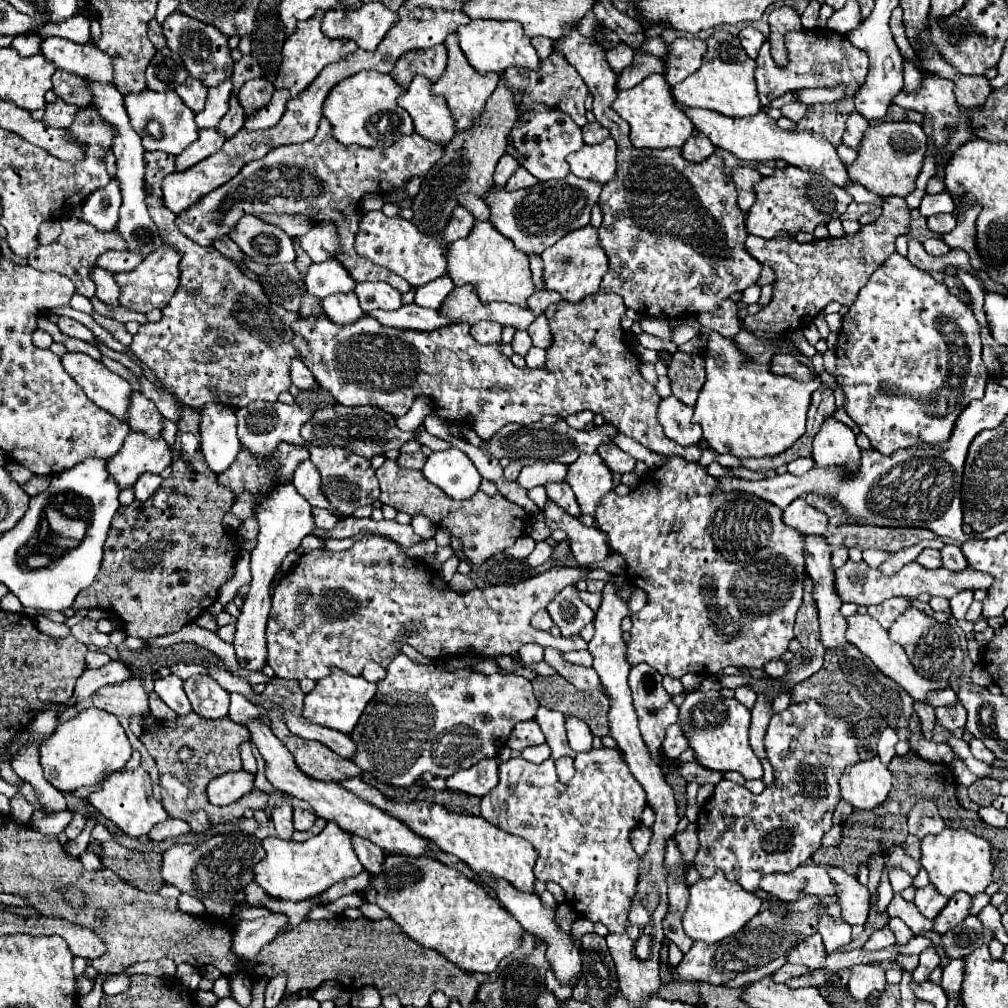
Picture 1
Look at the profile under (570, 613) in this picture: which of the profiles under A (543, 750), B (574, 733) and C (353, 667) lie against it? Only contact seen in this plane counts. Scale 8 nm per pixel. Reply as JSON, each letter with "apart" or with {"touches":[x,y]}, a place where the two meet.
{"A":"apart","B":"apart","C":{"touches":[558,593]}}

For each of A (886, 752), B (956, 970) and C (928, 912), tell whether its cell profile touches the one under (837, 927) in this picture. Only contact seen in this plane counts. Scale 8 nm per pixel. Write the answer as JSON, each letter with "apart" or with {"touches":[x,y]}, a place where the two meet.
{"A":"apart","B":"apart","C":"apart"}

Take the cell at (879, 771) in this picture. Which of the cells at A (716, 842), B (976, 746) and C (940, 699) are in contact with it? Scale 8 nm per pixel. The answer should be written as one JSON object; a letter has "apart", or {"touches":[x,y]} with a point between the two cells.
{"A":{"touches":[841,776]},"B":"apart","C":"apart"}

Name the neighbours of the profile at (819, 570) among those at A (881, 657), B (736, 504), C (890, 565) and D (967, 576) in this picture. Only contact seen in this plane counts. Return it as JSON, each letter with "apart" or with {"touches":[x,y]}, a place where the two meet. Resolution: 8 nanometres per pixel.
{"A":{"touches":[846,631]},"B":{"touches":[804,555]},"C":"apart","D":{"touches":[836,589]}}

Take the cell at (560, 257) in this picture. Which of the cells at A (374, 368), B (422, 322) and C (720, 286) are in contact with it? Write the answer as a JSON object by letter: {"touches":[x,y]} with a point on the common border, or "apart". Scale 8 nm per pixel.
{"A":{"touches":[581,300]},"B":"apart","C":{"touches":[605,255]}}

